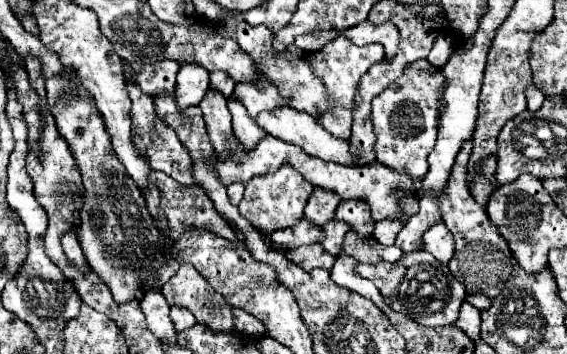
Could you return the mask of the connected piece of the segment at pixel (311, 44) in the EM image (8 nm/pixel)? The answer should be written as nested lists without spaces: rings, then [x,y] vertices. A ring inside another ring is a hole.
[[[320,31],[320,33],[316,33],[316,35],[312,35],[312,33],[306,33],[306,35],[298,35],[296,37],[296,47],[300,47],[300,49],[304,49],[304,51],[318,51],[318,49],[322,49],[330,39],[334,39],[336,35],[340,35],[338,31]]]

